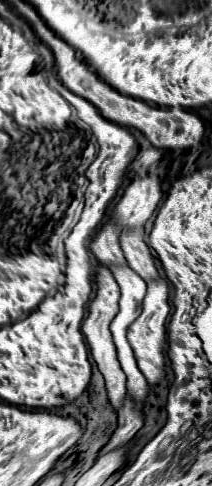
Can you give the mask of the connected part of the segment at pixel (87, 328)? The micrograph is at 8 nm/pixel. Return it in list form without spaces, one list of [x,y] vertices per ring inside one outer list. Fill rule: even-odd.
[[[103,264],[97,266],[97,272],[95,272],[95,298],[87,304],[87,314],[85,314],[85,320],[81,322],[81,332],[85,336],[85,342],[91,350],[91,356],[93,360],[97,362],[97,368],[99,372],[103,374],[105,378],[105,384],[107,384],[107,392],[109,392],[109,402],[113,404],[113,408],[119,408],[119,400],[123,400],[127,388],[125,388],[125,374],[117,362],[117,356],[115,356],[115,346],[113,346],[113,340],[111,340],[111,332],[109,332],[109,322],[111,322],[111,316],[115,316],[117,312],[117,300],[119,300],[119,286],[115,284],[115,278],[111,276],[111,270],[105,268]]]

